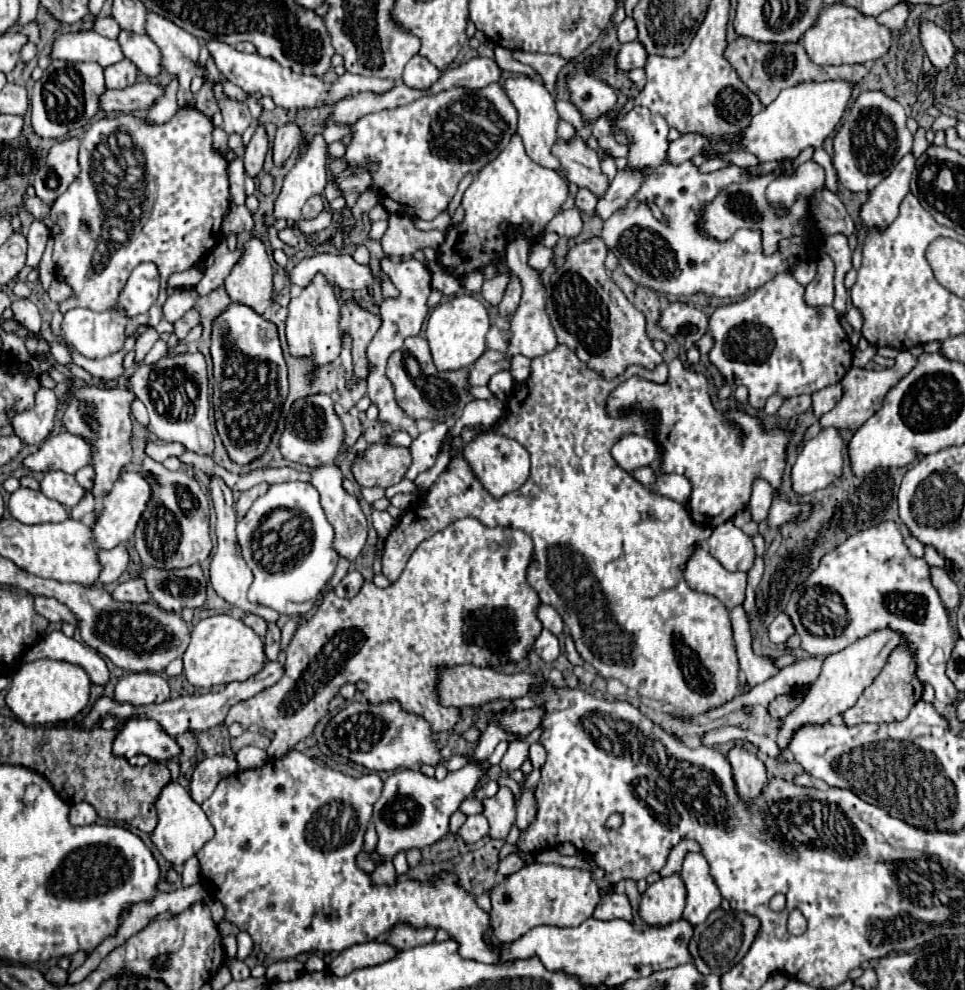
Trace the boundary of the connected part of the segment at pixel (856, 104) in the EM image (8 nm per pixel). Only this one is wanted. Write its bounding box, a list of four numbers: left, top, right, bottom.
[833,91,913,193]

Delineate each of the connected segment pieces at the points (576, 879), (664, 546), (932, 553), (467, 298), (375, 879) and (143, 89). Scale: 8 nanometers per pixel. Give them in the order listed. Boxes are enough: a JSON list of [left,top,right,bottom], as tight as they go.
[[491,863,599,943],[381,345,739,717],[923,545,945,567],[425,295,491,371],[371,863,397,885],[99,83,163,113]]

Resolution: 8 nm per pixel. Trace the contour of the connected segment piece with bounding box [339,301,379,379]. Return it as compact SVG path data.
M345 301L341 305L341 331L347 331L353 339L353 367L355 375L367 379L367 357L365 349L371 343L371 337L379 329L379 315L373 315L361 309L355 301Z

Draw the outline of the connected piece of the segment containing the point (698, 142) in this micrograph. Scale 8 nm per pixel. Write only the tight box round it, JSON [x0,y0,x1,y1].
[669,133,709,165]

